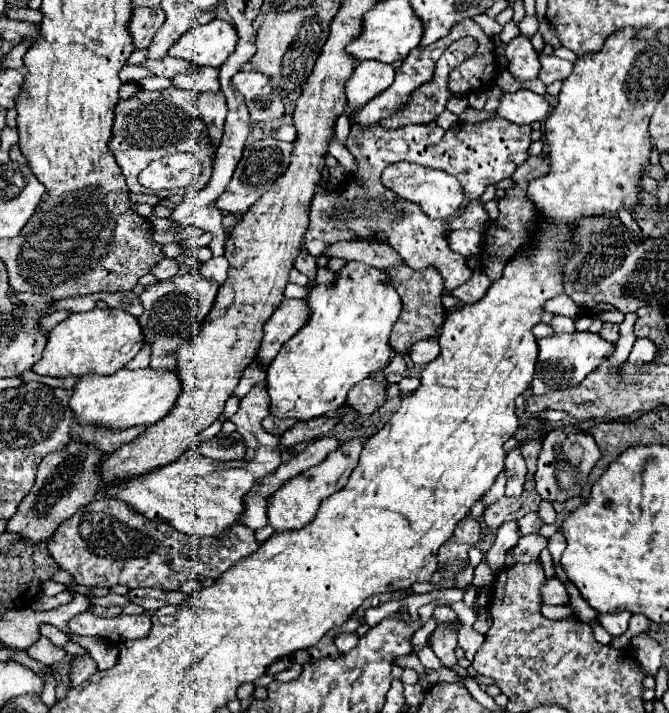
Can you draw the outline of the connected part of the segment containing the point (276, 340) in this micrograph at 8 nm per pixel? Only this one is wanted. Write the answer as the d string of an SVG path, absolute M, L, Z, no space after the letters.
M307 298L301 300L283 300L273 316L265 324L265 336L259 350L259 360L269 366L269 362L277 356L279 348L289 340L301 326L309 322L311 310L307 306Z

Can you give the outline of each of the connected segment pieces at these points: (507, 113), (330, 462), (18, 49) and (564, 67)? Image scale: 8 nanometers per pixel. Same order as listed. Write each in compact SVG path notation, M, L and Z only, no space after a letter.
M519 90L513 94L501 94L499 106L495 110L497 116L513 122L513 124L533 124L545 120L549 112L549 102L545 96L539 96L531 90Z
M353 438L353 440L347 440L343 442L333 454L329 454L321 464L297 474L293 480L287 480L271 498L269 498L269 524L277 530L277 532L285 532L285 530L299 530L303 526L307 526L317 510L319 510L319 504L321 500L329 498L331 494L339 492L345 484L347 484L347 478L351 476L353 468L357 466L359 462L359 454L365 446L365 440L367 438Z
M24 40L4 56L3 66L10 69L20 69L24 66L23 57L31 47L31 41Z
M543 52L539 54L539 60L541 60L541 72L539 72L539 80L549 86L551 82L555 80L565 80L569 74L571 74L571 62L567 60L561 60L557 56L545 56Z

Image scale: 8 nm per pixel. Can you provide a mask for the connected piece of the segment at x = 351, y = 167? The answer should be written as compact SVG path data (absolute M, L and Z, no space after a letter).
M335 138L329 142L329 154L349 172L349 174L353 174L355 170L357 170L357 164L355 164L355 160L353 160L353 156L347 152L347 148L341 144L341 142L337 142Z

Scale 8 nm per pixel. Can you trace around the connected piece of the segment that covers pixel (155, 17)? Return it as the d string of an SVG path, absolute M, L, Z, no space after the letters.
M133 8L131 20L127 26L135 46L133 50L147 48L163 22L165 22L165 14L161 8Z

